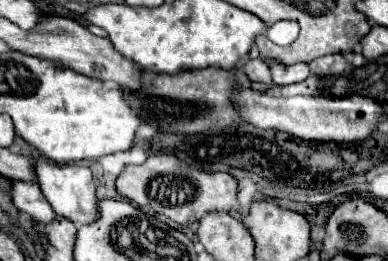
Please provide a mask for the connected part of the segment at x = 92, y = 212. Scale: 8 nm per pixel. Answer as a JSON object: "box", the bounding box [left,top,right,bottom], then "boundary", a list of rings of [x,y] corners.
{"box":[34,160,100,226],"boundary":[[[36,160],[34,166],[38,174],[38,186],[58,216],[68,218],[78,226],[96,222],[100,218],[100,200],[96,196],[96,184],[88,166],[56,166],[48,160]]]}

